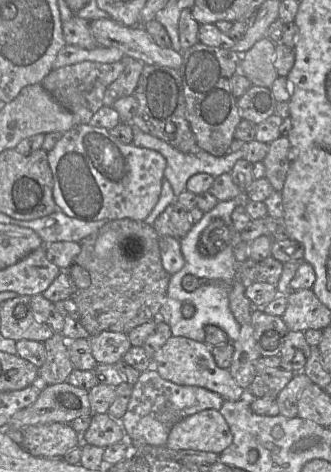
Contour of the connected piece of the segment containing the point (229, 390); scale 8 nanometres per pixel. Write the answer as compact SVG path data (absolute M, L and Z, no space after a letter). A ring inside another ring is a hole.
M171 336L155 353L152 368L158 372L160 377L177 385L205 388L228 401L246 398L246 390L237 384L228 369L217 366L211 353L211 347L204 342L197 342L181 336Z

